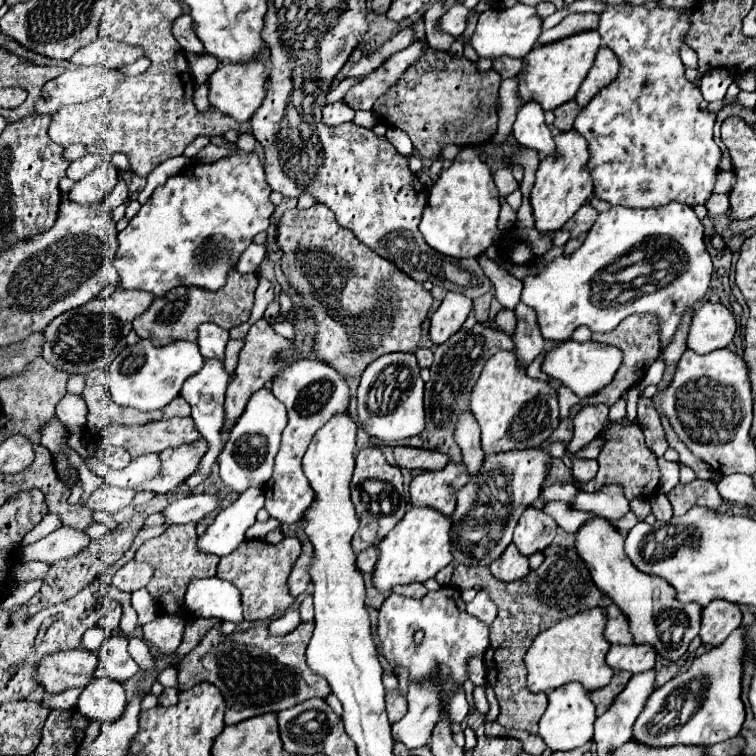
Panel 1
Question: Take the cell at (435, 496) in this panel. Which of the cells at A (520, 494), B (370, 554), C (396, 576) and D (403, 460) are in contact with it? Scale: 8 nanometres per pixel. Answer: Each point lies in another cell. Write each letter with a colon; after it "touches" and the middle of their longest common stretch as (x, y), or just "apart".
A: touches (456, 493)
B: apart
C: touches (432, 510)
D: touches (436, 470)

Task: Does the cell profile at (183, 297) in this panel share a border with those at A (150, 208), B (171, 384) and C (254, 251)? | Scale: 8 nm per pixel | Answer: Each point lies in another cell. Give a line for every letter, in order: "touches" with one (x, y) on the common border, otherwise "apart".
A: touches (197, 286)
B: touches (168, 343)
C: touches (244, 273)

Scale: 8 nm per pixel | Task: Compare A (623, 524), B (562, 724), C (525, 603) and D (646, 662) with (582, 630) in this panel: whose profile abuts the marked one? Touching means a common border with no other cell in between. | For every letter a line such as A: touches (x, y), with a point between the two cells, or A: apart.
A: apart
B: touches (568, 683)
C: touches (537, 635)
D: touches (605, 660)

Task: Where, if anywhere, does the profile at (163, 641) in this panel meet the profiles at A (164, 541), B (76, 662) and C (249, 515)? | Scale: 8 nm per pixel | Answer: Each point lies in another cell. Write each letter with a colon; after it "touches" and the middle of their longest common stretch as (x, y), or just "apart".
A: touches (182, 616)
B: apart
C: apart

